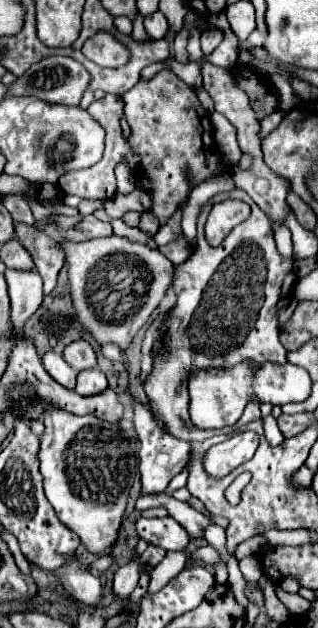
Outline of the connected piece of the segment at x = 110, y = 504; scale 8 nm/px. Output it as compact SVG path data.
M49 408L45 412L43 424L45 424L45 432L41 436L39 460L41 460L41 474L43 474L47 500L51 502L57 518L81 538L81 544L91 554L101 554L111 546L115 546L119 536L119 526L129 498L129 488L137 472L137 460L135 460L137 444L131 442L127 432L123 432L117 424L113 426L93 416L73 416L57 408Z

